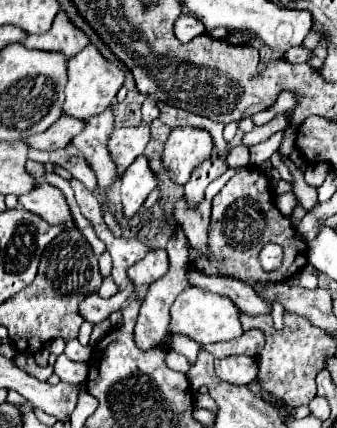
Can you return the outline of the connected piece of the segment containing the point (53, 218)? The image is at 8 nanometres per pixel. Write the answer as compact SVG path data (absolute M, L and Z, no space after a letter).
M40 182L34 190L30 190L28 194L18 196L18 204L20 208L38 214L40 218L44 218L50 224L66 224L66 228L72 228L72 216L70 216L70 208L62 196L62 192L54 186L50 186L48 182Z

